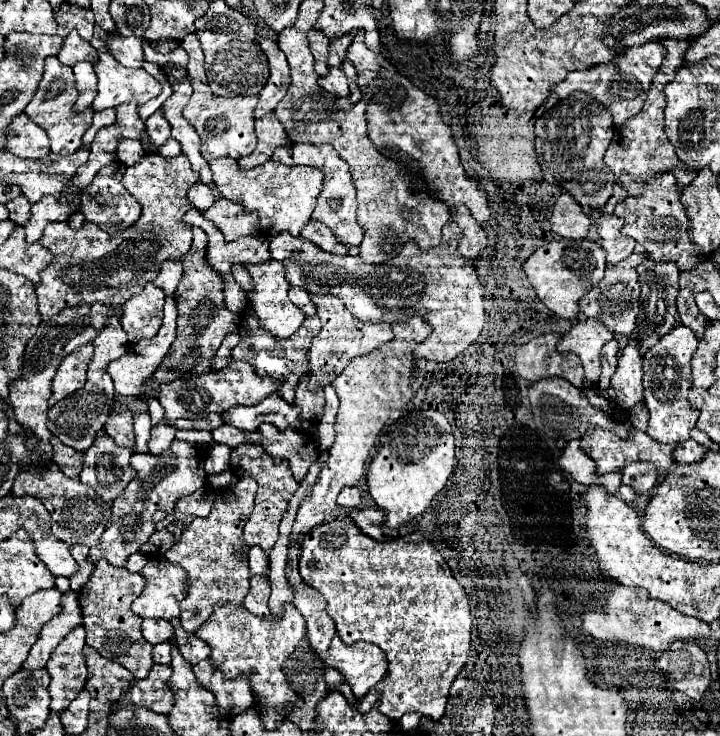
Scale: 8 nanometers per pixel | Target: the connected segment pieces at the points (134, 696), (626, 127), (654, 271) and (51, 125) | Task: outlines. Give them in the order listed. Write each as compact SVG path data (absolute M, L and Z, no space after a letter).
M154 664L148 678L132 682L126 694L120 696L118 702L110 706L110 710L136 706L136 708L148 708L152 712L168 714L172 708L172 690L166 686L166 678L172 674L170 666Z
M662 38L660 40L662 46L666 48L666 56L664 56L664 62L658 70L658 74L654 76L654 82L650 86L650 92L648 92L648 98L640 110L638 116L630 118L628 122L624 122L618 130L615 130L614 137L608 150L606 150L606 156L604 156L604 162L606 166L616 174L616 176L622 176L622 174L628 174L630 178L634 178L636 182L646 178L646 176L652 176L652 174L660 174L660 172L668 172L676 166L680 166L682 170L686 172L692 172L692 168L684 168L682 162L678 160L674 146L668 140L666 132L664 132L664 92L662 88L672 82L676 70L680 68L680 64L684 62L684 50L688 50L688 46L692 44L692 40L674 40L674 38Z
M646 258L646 262L642 262L638 266L638 274L640 274L640 286L642 286L642 294L640 294L640 314L636 318L636 330L630 334L630 340L636 340L640 354L644 354L650 346L654 346L664 334L668 334L674 324L676 324L676 298L678 298L678 266L674 262L654 262L652 258Z
M50 56L46 60L46 70L44 70L44 76L40 80L40 86L38 86L32 102L26 106L24 112L32 122L36 122L40 128L46 130L48 140L50 140L50 150L54 154L62 154L62 156L74 154L82 146L84 132L92 124L92 110L88 110L84 114L76 114L72 110L76 98L78 98L78 90L74 84L72 68L64 66L56 56Z

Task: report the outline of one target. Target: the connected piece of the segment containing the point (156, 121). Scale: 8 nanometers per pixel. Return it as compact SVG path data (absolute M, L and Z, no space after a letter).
M156 110L148 120L146 120L146 130L152 146L162 146L170 138L170 126L168 120L162 116L162 110Z

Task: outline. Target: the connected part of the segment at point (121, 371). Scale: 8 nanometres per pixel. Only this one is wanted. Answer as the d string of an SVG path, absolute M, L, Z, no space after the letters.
M166 298L166 304L164 304L164 322L162 322L162 328L160 332L150 338L150 340L140 340L138 344L134 344L122 358L114 360L108 364L108 374L110 378L114 380L114 388L116 388L116 394L120 396L138 396L144 382L154 374L154 370L160 366L160 362L164 360L164 356L168 354L170 350L170 344L174 342L176 338L176 316L178 316L178 310L176 310L176 302L174 298Z

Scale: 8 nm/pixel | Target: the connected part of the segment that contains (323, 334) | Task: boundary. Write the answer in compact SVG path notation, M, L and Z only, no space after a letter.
M312 296L312 302L318 308L318 318L322 320L322 328L320 332L312 338L312 346L310 346L310 390L316 392L318 388L324 388L328 384L332 384L344 370L344 366L348 366L348 362L356 356L364 356L370 354L372 350L380 348L382 344L390 342L394 338L390 324L370 324L370 322L360 322L356 320L344 306L344 302L340 302L340 298L336 296Z

